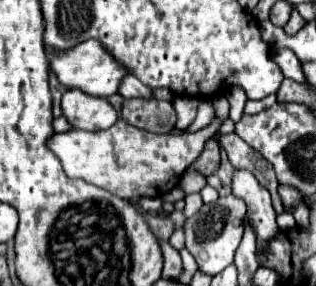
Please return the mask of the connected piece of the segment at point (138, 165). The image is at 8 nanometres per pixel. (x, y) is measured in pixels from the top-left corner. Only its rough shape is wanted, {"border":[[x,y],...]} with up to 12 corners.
{"border":[[116,121],[46,145],[68,177],[160,197],[222,122],[156,135]]}

